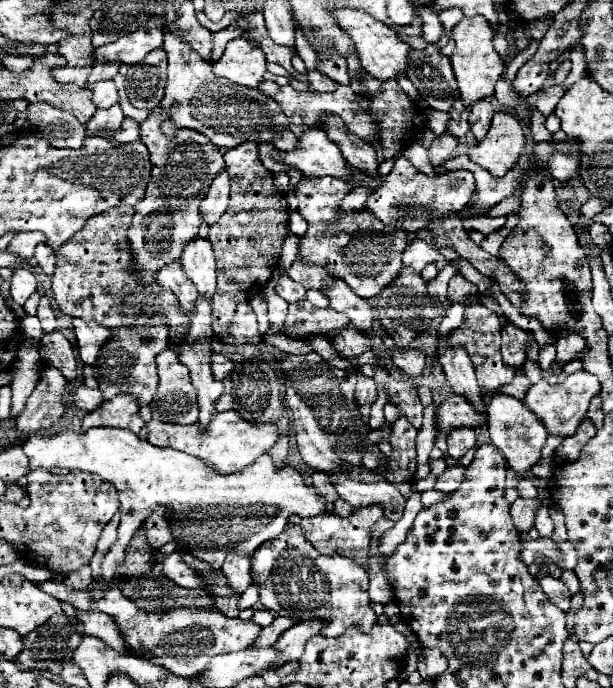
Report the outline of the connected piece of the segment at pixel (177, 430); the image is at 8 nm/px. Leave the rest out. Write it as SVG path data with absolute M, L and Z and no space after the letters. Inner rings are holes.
M234 410L214 414L214 418L208 422L206 428L200 428L198 422L180 426L180 424L166 424L160 420L150 420L146 424L146 428L148 428L150 444L182 450L190 456L196 456L196 458L204 460L206 464L210 464L218 474L230 474L230 472L238 472L242 468L246 468L258 456L266 454L278 440L276 424L250 424L250 422L242 420L240 414Z

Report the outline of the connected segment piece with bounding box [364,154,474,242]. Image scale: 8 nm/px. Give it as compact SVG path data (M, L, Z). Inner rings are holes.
M400 154L394 162L392 172L380 182L380 186L376 186L372 190L372 194L364 202L364 210L372 212L384 224L390 224L394 228L402 228L408 236L408 242L412 242L416 238L418 230L428 228L428 220L446 218L450 214L460 214L460 212L468 210L468 206L472 204L472 196L474 196L472 172L452 170L442 176L426 176L426 174L418 172L404 154ZM404 208L408 212L404 212ZM424 210L428 214L422 216Z

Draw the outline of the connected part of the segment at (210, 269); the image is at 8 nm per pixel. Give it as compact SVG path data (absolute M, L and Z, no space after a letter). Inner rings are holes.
M200 236L194 238L184 246L180 262L186 272L186 278L194 282L196 290L204 298L212 298L216 290L216 260L214 260L212 242Z

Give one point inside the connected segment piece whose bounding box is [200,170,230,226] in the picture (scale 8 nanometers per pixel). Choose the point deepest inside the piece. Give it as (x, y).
(214, 206)

